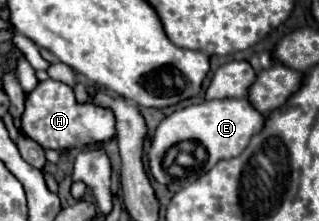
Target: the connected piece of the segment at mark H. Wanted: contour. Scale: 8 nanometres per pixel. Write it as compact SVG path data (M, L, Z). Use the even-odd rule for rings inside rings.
M51 78L39 82L35 90L25 96L21 124L25 134L43 150L71 150L101 144L115 136L113 114L109 110L96 106L92 101L89 101L89 104L77 104L75 94L67 84L61 84Z

